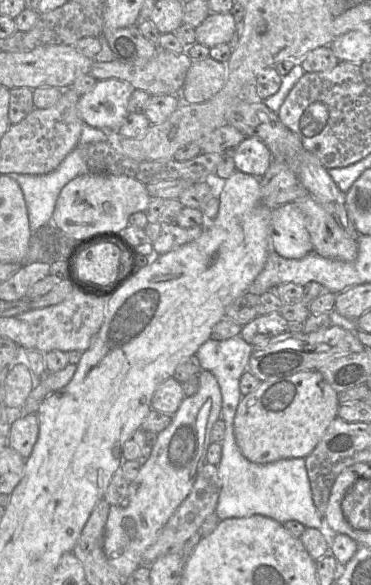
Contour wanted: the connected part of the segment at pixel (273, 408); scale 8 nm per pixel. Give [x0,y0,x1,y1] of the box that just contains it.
[234,370,340,464]

